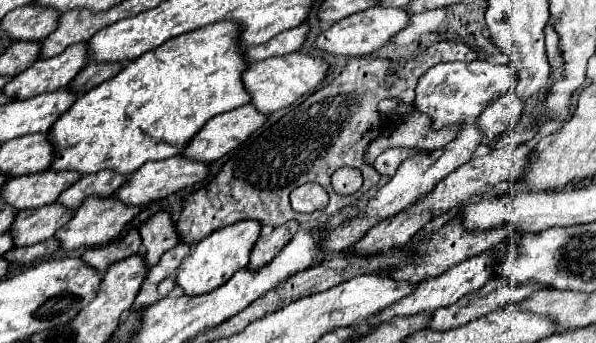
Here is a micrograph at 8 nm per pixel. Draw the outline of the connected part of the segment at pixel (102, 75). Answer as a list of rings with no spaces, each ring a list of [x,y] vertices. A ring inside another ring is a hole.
[[[87,64],[75,76],[75,80],[71,80],[71,84],[67,86],[67,90],[73,90],[77,94],[85,94],[87,90],[95,88],[97,84],[113,78],[119,70],[121,70],[119,64]]]

